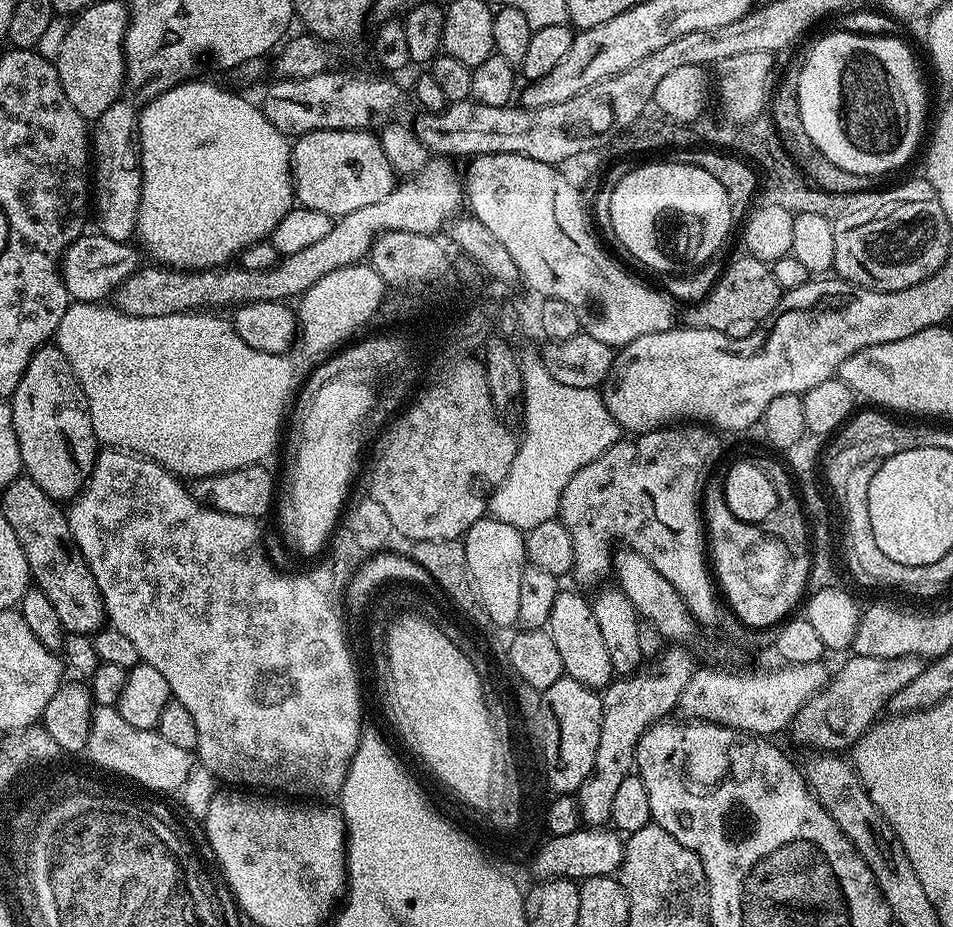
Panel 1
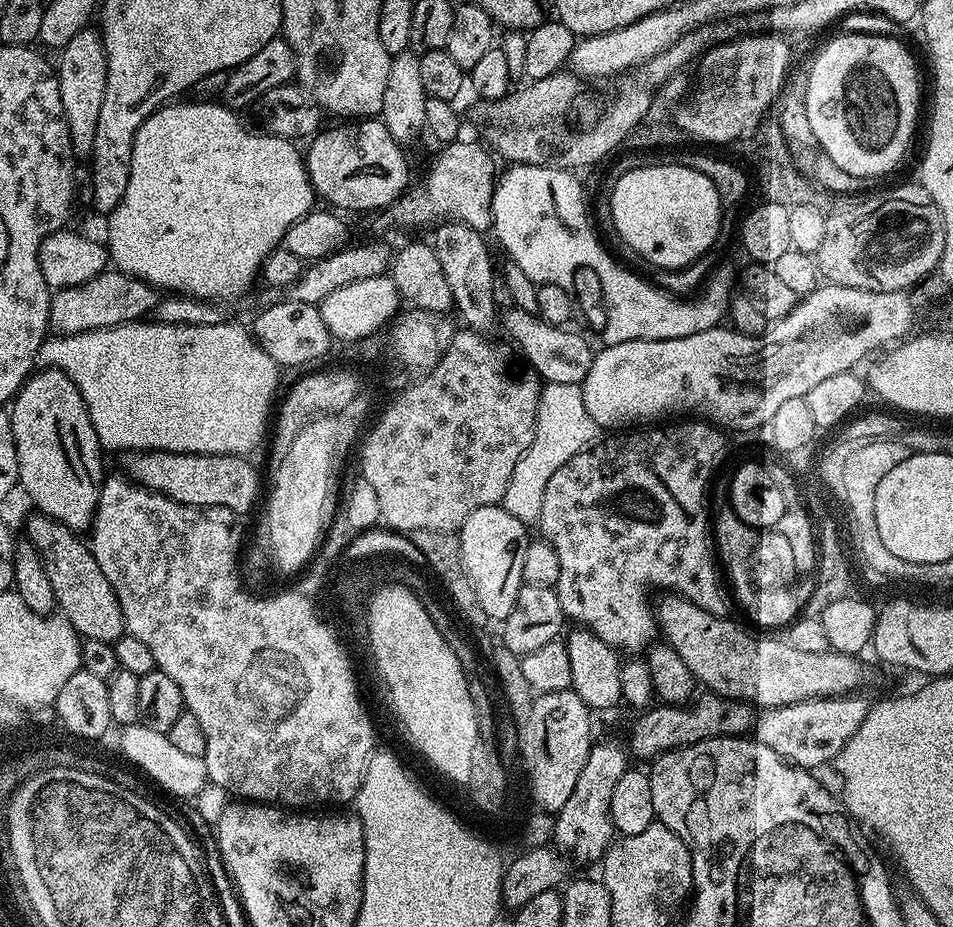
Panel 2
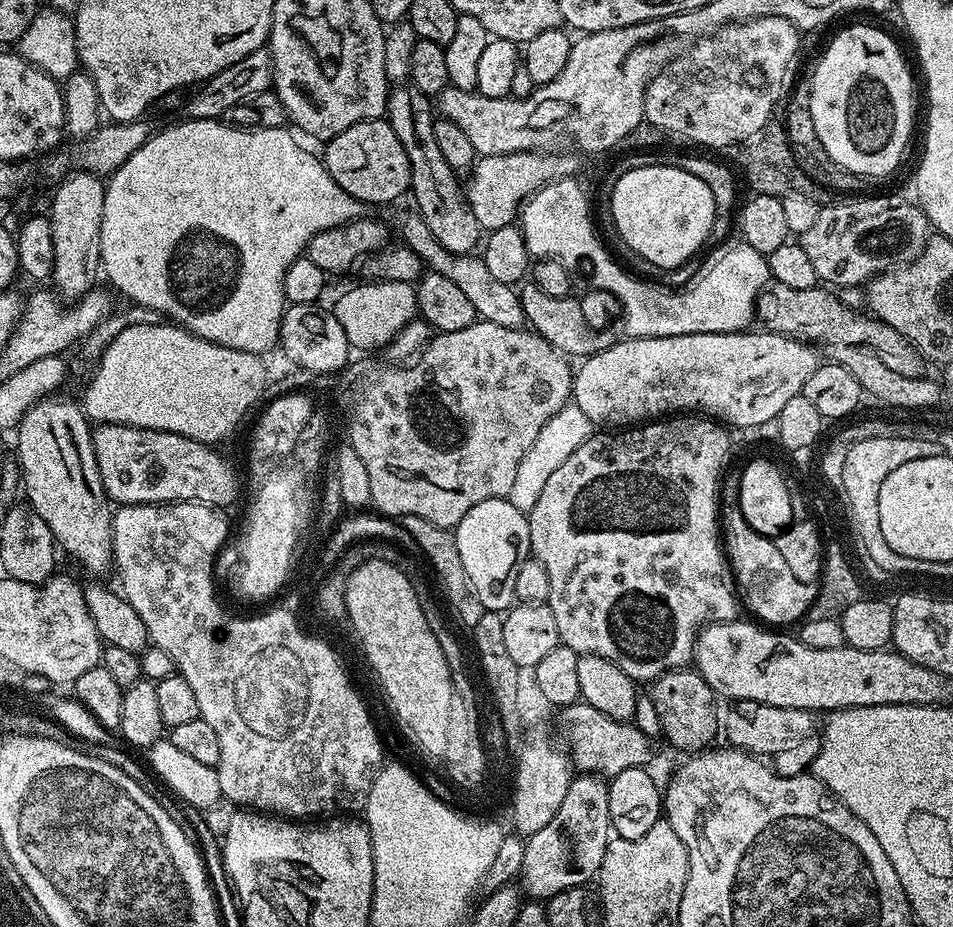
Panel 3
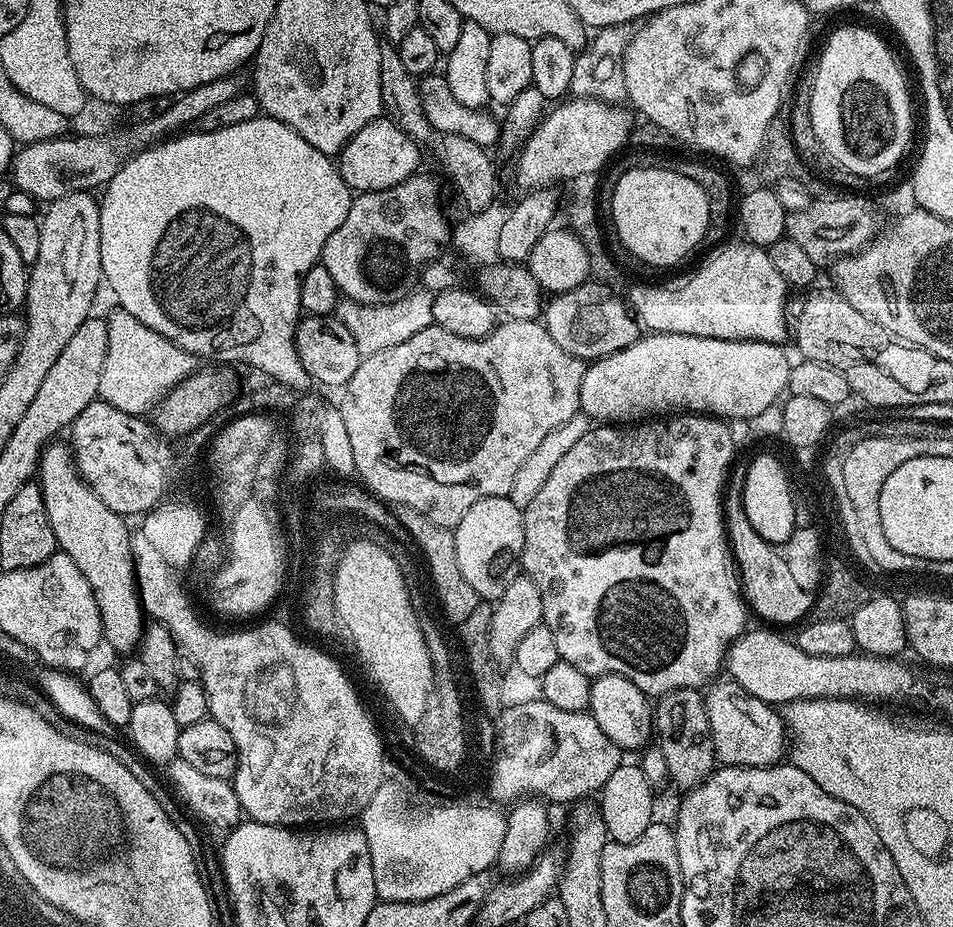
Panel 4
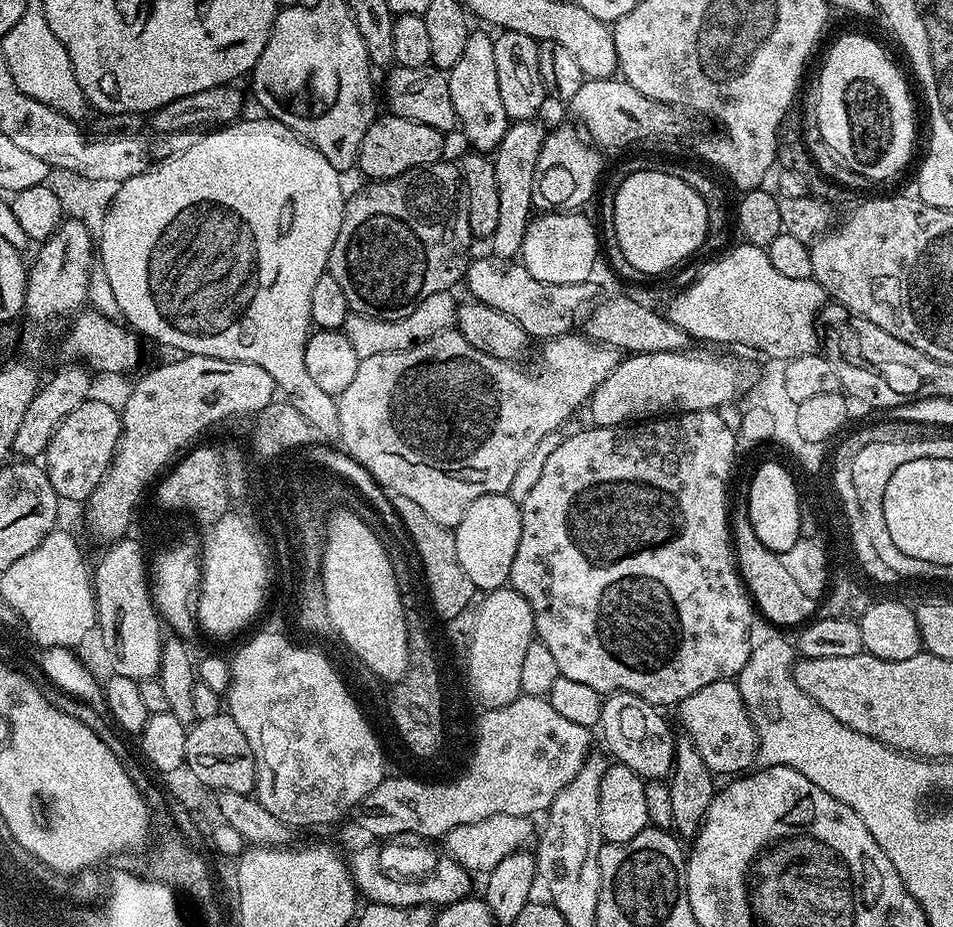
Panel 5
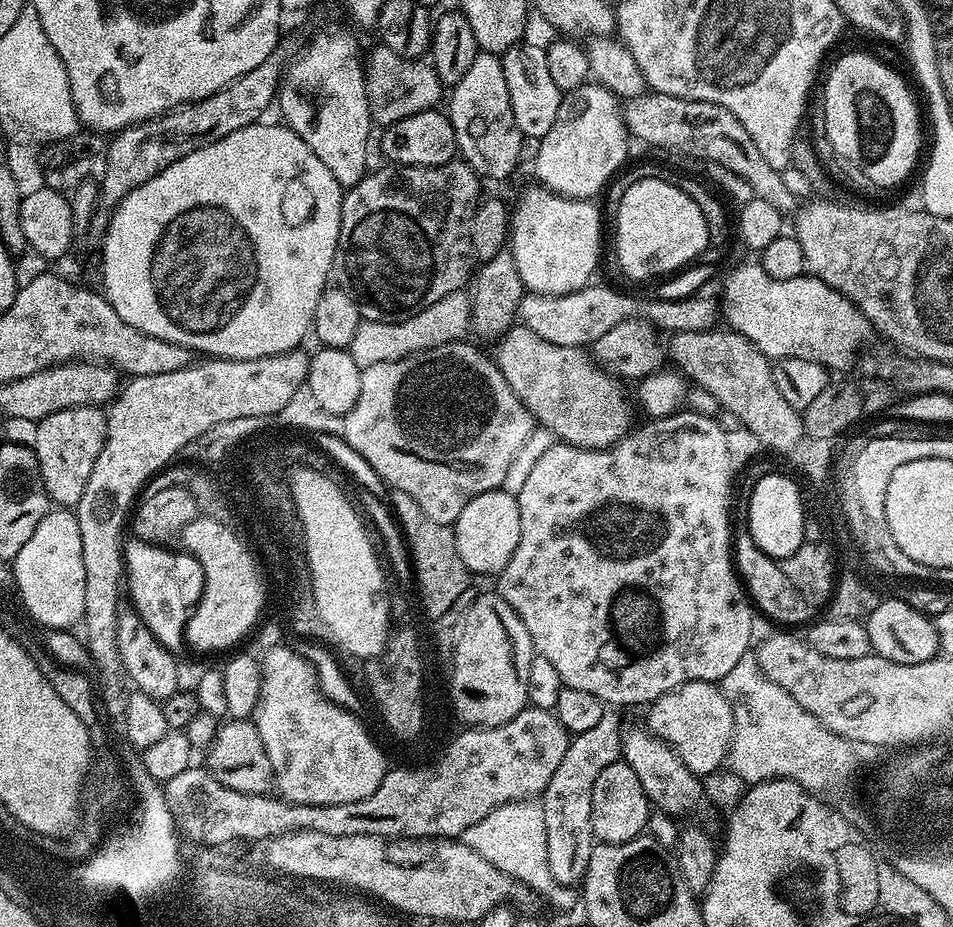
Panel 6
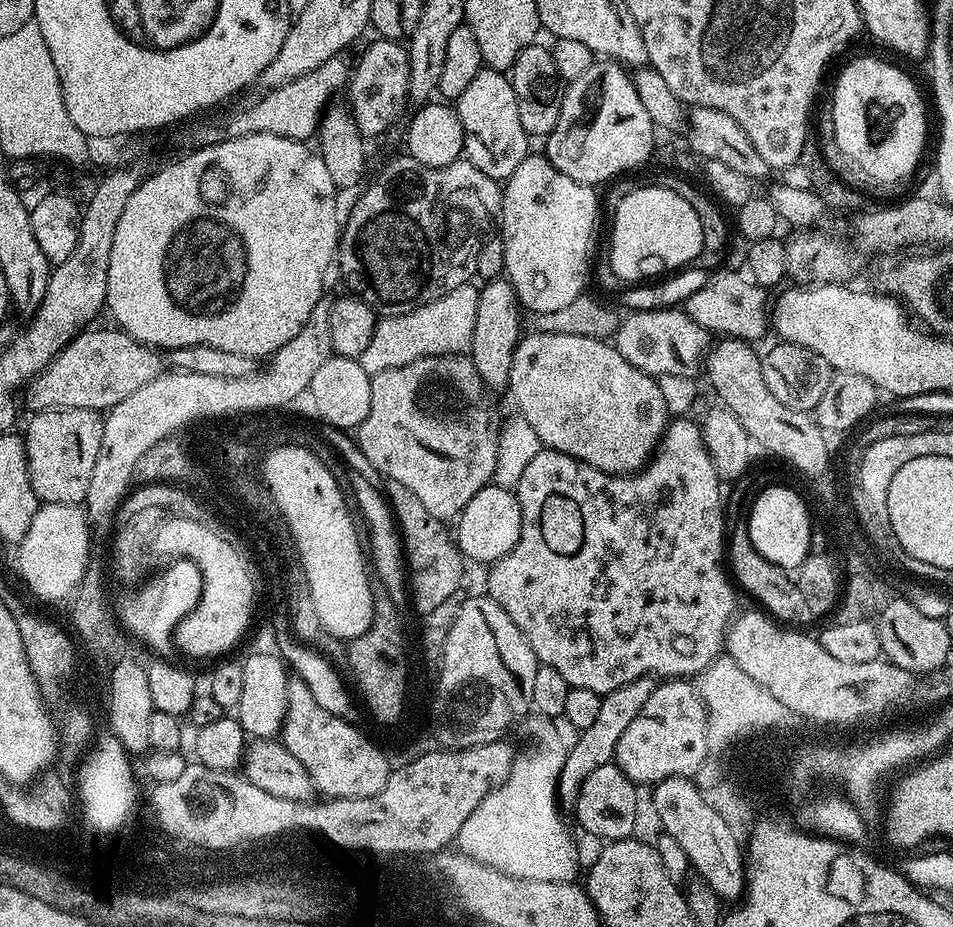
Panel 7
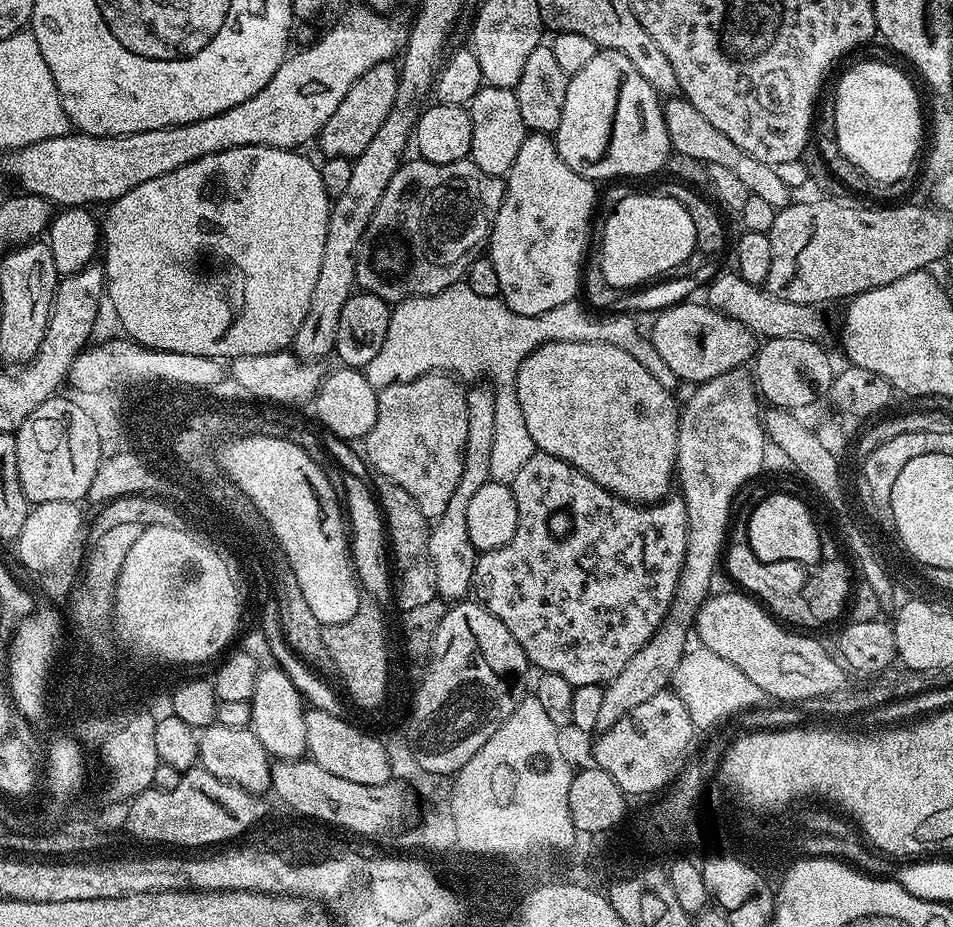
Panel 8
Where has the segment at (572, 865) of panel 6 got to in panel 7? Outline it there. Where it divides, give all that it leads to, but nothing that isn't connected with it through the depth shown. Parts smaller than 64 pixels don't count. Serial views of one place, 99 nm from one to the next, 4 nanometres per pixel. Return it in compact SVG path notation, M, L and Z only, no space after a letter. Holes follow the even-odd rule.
M643 676L603 697L602 707L598 709L596 720L592 725L583 728L577 735L580 737L565 751L556 787L556 799L565 809L575 809L578 790L582 790L582 782L586 782L586 778L590 778L593 770L598 770L598 766L603 764L613 763L618 738L622 738L626 726L630 726L630 722L634 722L634 718L638 718L642 706L646 706L646 698L650 698L656 685L657 681L653 677Z

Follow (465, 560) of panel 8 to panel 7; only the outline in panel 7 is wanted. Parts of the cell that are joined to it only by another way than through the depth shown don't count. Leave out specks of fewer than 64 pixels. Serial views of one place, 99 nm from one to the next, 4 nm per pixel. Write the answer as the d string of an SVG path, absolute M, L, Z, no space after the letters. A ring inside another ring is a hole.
M507 278L487 281L480 288L478 298L478 314L474 314L474 334L470 359L474 362L474 370L478 370L478 378L482 378L485 389L504 392L508 387L510 366L514 362L514 350L520 343L522 309L516 298L514 286Z

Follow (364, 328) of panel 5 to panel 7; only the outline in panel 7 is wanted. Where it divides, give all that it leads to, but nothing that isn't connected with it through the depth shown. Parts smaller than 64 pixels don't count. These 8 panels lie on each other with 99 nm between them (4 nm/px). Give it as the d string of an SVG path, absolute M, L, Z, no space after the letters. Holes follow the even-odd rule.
M469 282L458 286L458 290L450 290L450 294L434 302L426 302L406 314L377 319L374 338L370 338L370 346L366 346L358 358L362 370L374 377L382 370L394 370L418 358L467 353L472 347L474 314L478 314L480 297L480 288L474 285Z

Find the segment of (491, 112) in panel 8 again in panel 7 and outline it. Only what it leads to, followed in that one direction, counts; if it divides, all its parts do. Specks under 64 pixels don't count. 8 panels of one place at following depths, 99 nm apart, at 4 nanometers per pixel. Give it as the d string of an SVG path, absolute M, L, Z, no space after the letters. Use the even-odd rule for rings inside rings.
M481 67L480 72L474 74L470 86L466 86L466 90L462 90L455 100L454 107L458 118L462 118L464 156L491 180L508 180L510 174L514 174L518 165L530 155L530 138L526 130L522 130L522 122L518 119L518 98L514 98L511 79L498 70Z

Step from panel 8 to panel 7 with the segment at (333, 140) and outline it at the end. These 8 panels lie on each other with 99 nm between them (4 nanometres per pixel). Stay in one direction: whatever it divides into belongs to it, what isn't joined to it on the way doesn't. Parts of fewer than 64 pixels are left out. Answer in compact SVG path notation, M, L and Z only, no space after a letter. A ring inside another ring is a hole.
M373 39L373 44L360 56L360 61L351 69L346 93L347 107L350 109L361 136L380 136L400 116L404 107L409 107L408 83L410 82L410 62L408 49L401 41Z

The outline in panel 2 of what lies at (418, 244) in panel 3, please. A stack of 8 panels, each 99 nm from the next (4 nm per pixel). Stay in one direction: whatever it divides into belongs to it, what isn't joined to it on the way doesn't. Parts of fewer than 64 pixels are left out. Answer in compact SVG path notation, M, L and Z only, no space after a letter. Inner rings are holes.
M515 306L509 307L509 312L502 316L502 328L509 332L516 339L516 344L520 347L520 352L525 356L527 363L533 372L540 377L541 381L549 384L579 384L581 385L590 372L594 348L591 348L582 337L576 332L571 332L571 327L547 324L541 320L539 315L527 312Z

